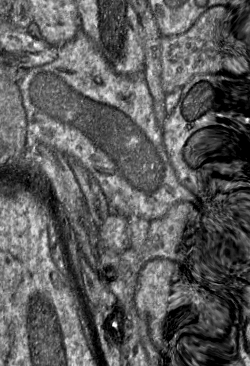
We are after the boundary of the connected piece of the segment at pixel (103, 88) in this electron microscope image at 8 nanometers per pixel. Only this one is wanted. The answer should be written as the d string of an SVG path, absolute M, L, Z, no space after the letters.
M81 28L72 40L58 47L58 56L53 62L28 70L25 77L18 83L18 86L21 92L23 106L26 111L28 146L46 144L63 153L69 159L80 163L100 186L111 207L112 214L122 215L124 217L136 215L151 222L163 218L168 213L172 213L174 210L181 207L192 208L197 212L202 211L202 203L181 186L174 173L163 143L161 126L155 116L153 98L146 81L145 73L142 72L132 76L116 73Z

